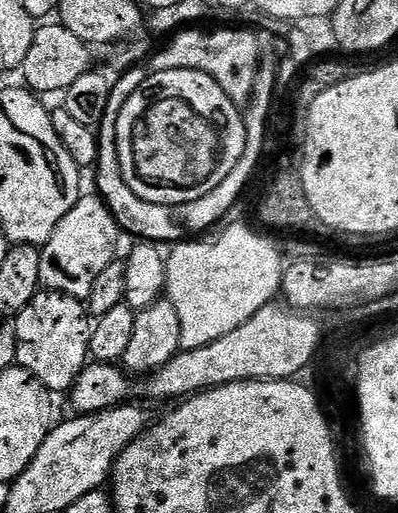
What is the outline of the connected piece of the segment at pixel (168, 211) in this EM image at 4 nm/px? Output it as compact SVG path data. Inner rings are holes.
M105 116L105 120L101 120L101 124L97 127L97 133L99 147L97 148L97 160L93 167L95 186L99 189L96 191L98 197L102 198L103 203L109 208L109 212L120 229L126 235L127 233L133 234L135 238L153 241L157 244L181 242L184 239L185 230L173 215L172 207L141 200L141 196L137 196L137 192L133 192L133 188L125 184L125 176L121 172L121 160L117 152L117 120L110 120L108 116Z

